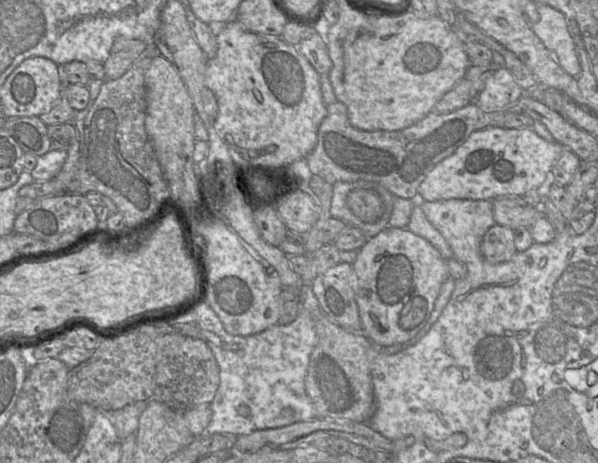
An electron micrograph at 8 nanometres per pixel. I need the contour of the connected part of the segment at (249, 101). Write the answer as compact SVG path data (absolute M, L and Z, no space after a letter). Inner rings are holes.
M231 20L220 26L220 32L216 36L217 52L214 58L207 59L205 72L205 84L214 93L218 105L218 113L214 122L214 128L227 145L229 151L235 151L245 161L269 169L288 168L288 165L299 159L305 159L317 144L317 131L322 120L327 114L326 105L322 99L320 75L309 61L298 51L298 47L286 43L281 37L261 35L248 31L237 20Z

